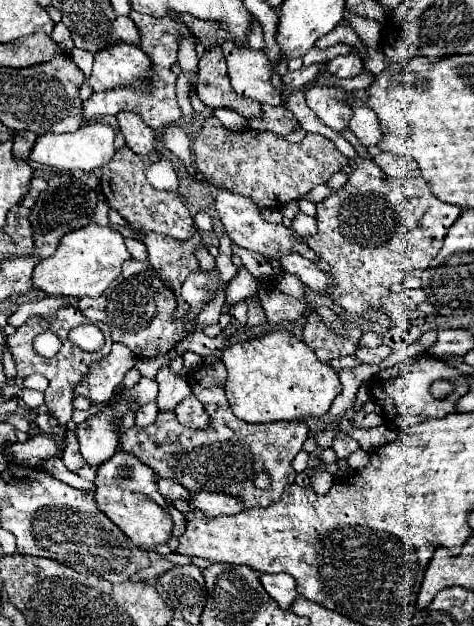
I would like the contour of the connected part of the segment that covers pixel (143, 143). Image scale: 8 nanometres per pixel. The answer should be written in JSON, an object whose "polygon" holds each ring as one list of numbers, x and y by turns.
{"polygon":[[119,112,117,114,121,132,125,136,125,144,135,152,135,154,149,154,157,148,159,142,159,132,149,128,143,118,135,112]]}

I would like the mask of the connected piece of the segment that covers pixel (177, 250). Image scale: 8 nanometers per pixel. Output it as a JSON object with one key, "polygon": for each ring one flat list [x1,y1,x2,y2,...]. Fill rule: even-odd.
{"polygon":[[131,224,127,228,137,234,137,238,147,246,149,262,155,270,161,272,161,276,167,280,167,284,173,288,173,292,181,292,181,286,185,278,199,268,195,260,195,248,199,246,201,238,195,232,189,240,175,240,167,234,159,232,145,232,145,230,133,230]]}

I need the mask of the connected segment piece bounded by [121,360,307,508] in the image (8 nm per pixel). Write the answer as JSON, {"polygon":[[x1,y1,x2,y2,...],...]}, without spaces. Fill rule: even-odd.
{"polygon":[[221,360,205,362,201,368,189,372,189,386,195,396,203,402,205,412,211,416,211,426,207,430,191,430,181,426,174,412,159,412,157,420,145,428,131,428,121,434,121,444,127,452,135,454,143,464,147,464,159,476,173,476,189,492,225,492,239,496,245,508,269,506,277,502,285,486,293,484,295,470,291,466,297,452,303,448,307,438,307,422,273,422,273,424,249,424,239,420,225,394,225,366],[261,470,271,474,271,490,257,490,253,486,253,476]]}

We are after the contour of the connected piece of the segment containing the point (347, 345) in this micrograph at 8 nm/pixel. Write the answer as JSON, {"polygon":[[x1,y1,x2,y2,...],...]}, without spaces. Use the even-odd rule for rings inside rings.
{"polygon":[[309,314,307,322,303,326,303,342,317,354,319,360,329,362,337,356,353,354,357,350,359,338,361,338,361,328,355,326,353,322,347,322,347,336,339,336,323,324,319,314]]}

